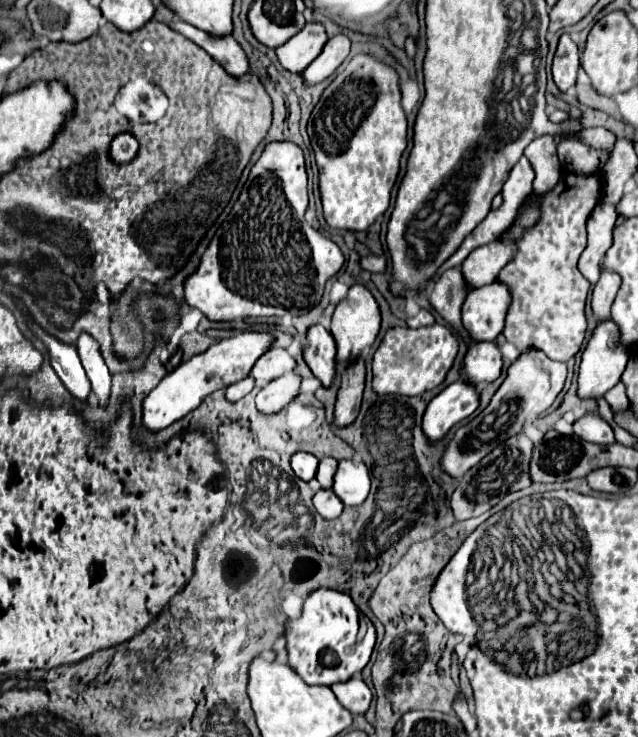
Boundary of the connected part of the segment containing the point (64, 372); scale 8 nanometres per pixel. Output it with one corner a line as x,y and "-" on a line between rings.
30,323
30,327
46,343
52,367
54,367
56,375
60,377
60,381
64,383
64,387
72,393
74,399
78,399
82,403
88,403
88,399
92,397
92,389
90,389
90,381
86,377
86,371
80,363
80,357
78,357
76,349
70,347
70,345
60,343
56,337
44,333
34,323

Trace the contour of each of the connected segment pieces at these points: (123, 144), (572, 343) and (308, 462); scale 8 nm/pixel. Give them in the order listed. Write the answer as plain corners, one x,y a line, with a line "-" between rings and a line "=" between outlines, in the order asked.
122,133
122,135
116,135
112,145
110,145
110,159
116,163
116,165
122,165
122,163
130,163
136,155
138,155
138,141
134,135
130,133
=
562,171
558,185
542,195
542,219
536,227
532,227
524,237
518,241
518,253
514,261
510,261
498,275
498,281
506,283
512,289
512,305
506,315
504,337
516,345
520,353
528,349
544,351
554,361
568,361
572,359
584,341
586,335
586,317
584,305
586,295
590,291
588,279
578,271
576,263
582,251
586,249
586,219
600,201
600,175
574,175
=
294,453
290,465
292,465
292,471
296,473
296,477
300,477
302,481
310,481
316,475
318,459
310,453

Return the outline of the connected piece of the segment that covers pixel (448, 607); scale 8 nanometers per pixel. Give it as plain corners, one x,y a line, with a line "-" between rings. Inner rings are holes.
482,525
460,545
460,549
454,553
454,557
448,561
448,565
440,571
440,577
436,579
436,585
432,587
430,593
430,605
434,609
434,613
438,615
438,619
454,633
460,635
474,635
476,633
476,621
472,621
472,613
468,604
468,596
466,593
466,574
476,549
477,542
480,537
484,537
484,529

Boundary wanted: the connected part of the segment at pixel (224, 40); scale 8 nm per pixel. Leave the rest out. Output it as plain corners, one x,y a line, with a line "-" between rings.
178,21
176,31
180,31
184,37
200,45
206,53
210,53
232,77
242,77
250,71
248,57
234,37
212,37
200,31
198,27
188,25
186,21

